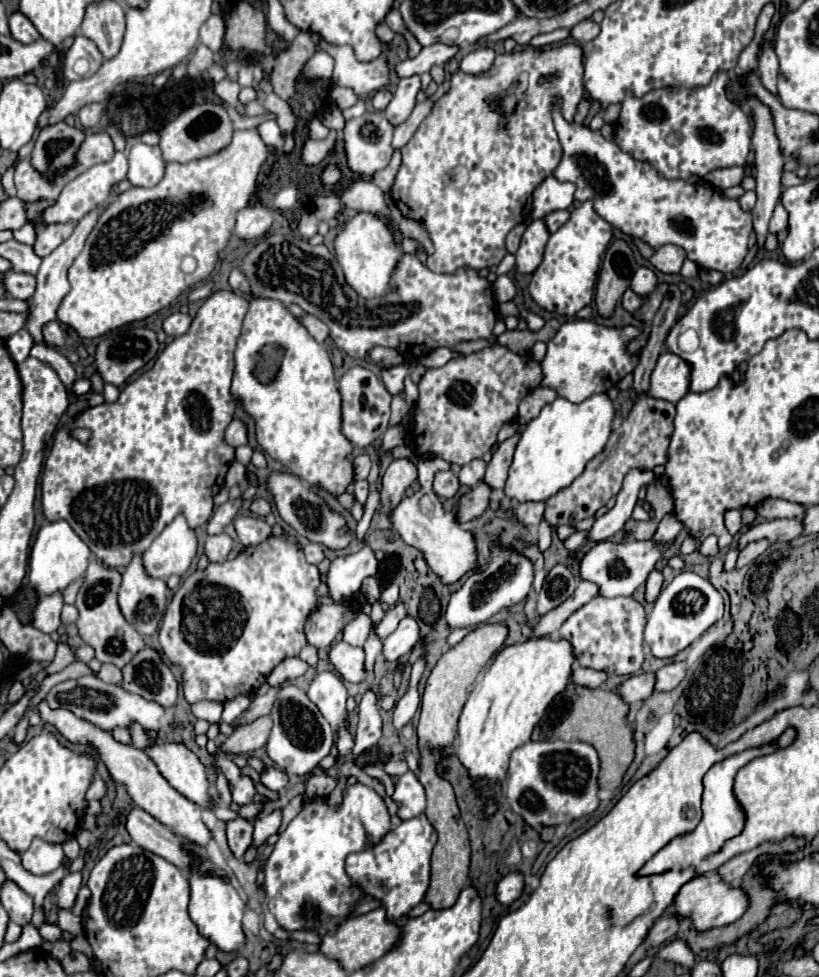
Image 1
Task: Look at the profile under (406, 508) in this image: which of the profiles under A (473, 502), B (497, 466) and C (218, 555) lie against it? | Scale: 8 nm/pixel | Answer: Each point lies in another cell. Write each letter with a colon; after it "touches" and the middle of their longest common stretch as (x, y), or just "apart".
A: touches (456, 517)
B: apart
C: apart

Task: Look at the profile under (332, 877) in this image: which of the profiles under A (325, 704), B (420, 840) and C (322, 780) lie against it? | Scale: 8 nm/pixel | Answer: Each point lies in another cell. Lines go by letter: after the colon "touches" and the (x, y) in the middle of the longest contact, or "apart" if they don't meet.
A: touches (372, 788)
B: touches (356, 852)
C: touches (315, 796)

